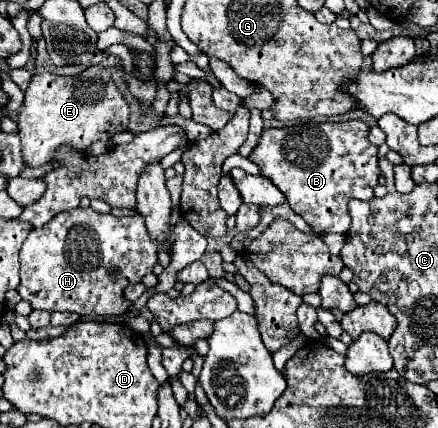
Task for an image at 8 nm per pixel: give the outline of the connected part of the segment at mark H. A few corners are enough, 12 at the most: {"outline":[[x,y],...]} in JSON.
{"outline":[[141,214],[33,228],[17,292],[35,310],[123,316],[153,272]]}

